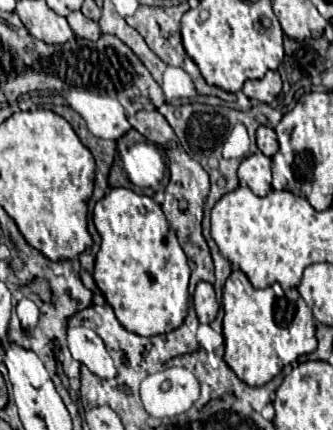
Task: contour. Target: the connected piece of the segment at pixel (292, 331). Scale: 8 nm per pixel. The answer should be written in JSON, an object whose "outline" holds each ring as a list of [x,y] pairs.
{"outline":[[[234,270],[222,294],[224,306],[224,362],[232,372],[248,386],[264,386],[282,368],[294,362],[302,354],[310,354],[316,348],[314,318],[304,298],[294,292],[284,292],[280,284],[272,284],[264,290],[254,288],[242,270]]]}

